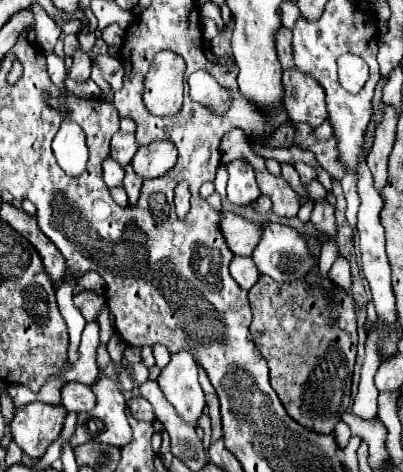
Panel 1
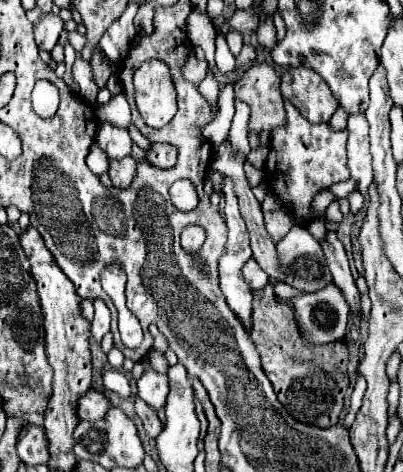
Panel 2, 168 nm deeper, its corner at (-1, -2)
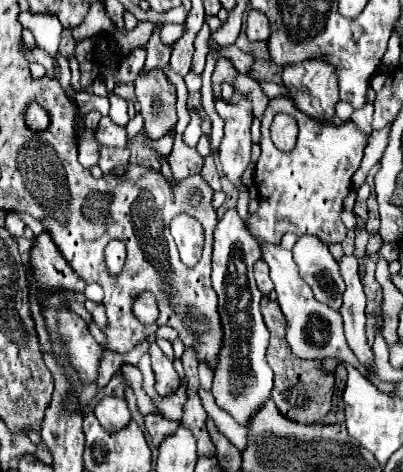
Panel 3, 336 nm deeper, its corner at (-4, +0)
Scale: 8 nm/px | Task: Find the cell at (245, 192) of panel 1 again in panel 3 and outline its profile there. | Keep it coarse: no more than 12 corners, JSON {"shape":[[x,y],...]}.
{"shape":[[236,210],[214,230],[222,348],[212,396],[248,426],[272,390],[252,266]]}

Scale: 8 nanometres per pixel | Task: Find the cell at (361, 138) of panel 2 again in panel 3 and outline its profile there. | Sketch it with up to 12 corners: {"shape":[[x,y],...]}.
{"shape":[[372,102],[364,108],[354,110],[354,122],[364,134],[370,134],[372,128]]}

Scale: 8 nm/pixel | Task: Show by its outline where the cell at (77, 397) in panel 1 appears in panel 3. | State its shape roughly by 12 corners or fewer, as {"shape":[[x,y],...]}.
{"shape":[[104,396],[94,408],[102,428],[110,432],[130,422],[128,404],[118,396]]}

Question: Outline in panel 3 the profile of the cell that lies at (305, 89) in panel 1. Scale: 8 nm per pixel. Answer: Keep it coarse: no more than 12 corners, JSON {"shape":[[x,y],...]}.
{"shape":[[326,60],[284,66],[284,86],[306,116],[330,120],[336,68]]}

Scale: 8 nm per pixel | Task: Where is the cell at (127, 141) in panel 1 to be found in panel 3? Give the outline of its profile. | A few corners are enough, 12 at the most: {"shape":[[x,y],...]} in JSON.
{"shape":[[108,116],[100,120],[96,140],[102,146],[124,148],[126,130]]}

